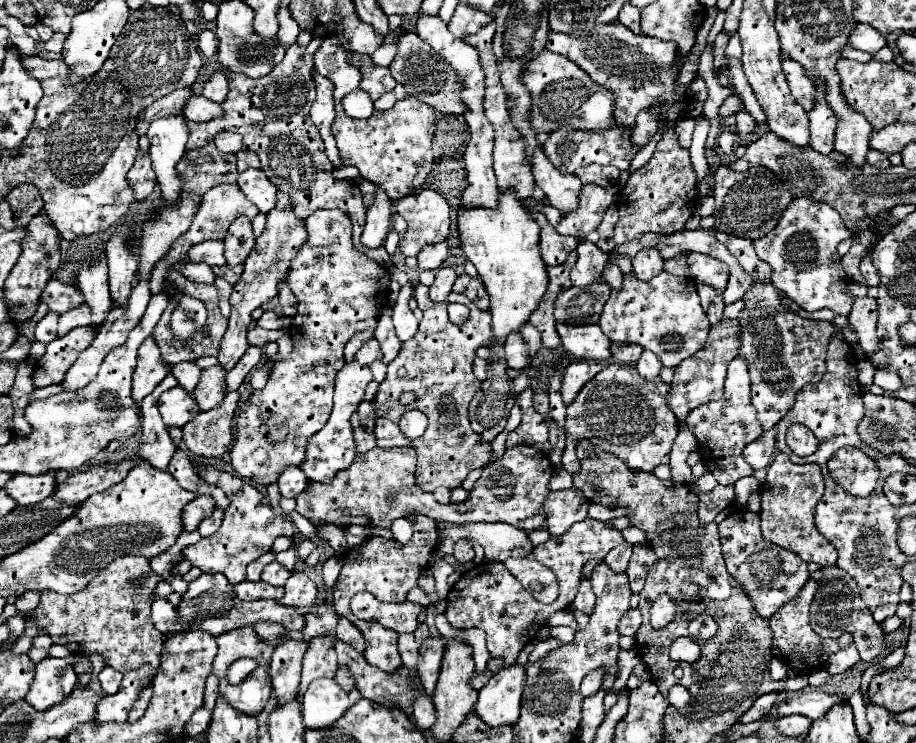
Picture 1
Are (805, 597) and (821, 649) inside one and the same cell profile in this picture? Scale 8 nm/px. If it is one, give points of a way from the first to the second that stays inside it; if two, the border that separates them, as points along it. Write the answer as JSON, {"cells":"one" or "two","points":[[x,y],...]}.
{"cells":"one","points":[[791,629],[815,643]]}

